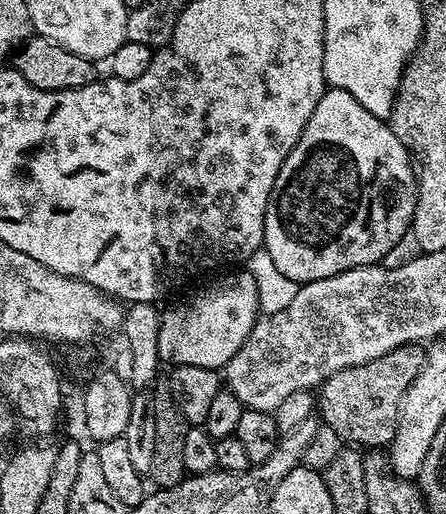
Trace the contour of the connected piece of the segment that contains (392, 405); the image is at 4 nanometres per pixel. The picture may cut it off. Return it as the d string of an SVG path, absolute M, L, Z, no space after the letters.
M412 344L393 348L393 352L377 360L369 360L329 376L317 390L317 414L322 425L333 428L344 443L359 448L390 447L399 427L403 396L413 384L417 372L421 372L426 359L426 349Z

